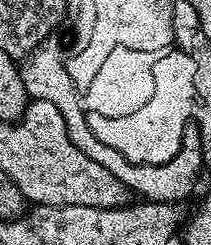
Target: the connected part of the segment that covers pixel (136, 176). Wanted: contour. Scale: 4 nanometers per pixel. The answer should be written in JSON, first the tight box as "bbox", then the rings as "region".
{"bbox":[19,37,195,204],"region":[[[55,37],[48,39],[33,54],[22,60],[19,72],[25,81],[28,96],[53,101],[53,105],[57,105],[58,111],[61,112],[61,117],[65,117],[65,125],[69,129],[69,137],[73,141],[73,145],[77,145],[77,149],[81,149],[81,153],[85,153],[85,157],[93,157],[93,161],[97,161],[97,165],[103,165],[105,169],[109,169],[109,173],[113,173],[113,177],[117,177],[117,181],[125,184],[136,196],[153,203],[178,204],[183,201],[179,199],[185,198],[195,187],[193,180],[186,179],[183,175],[177,176],[176,179],[170,179],[171,175],[165,169],[138,170],[135,167],[128,167],[127,163],[123,163],[123,158],[117,157],[111,150],[107,150],[107,147],[96,143],[95,139],[87,133],[80,110],[75,105],[71,83],[68,82],[67,75],[64,74],[61,66],[61,59],[66,54],[65,47],[62,42],[59,44],[57,40],[58,38]]]}

